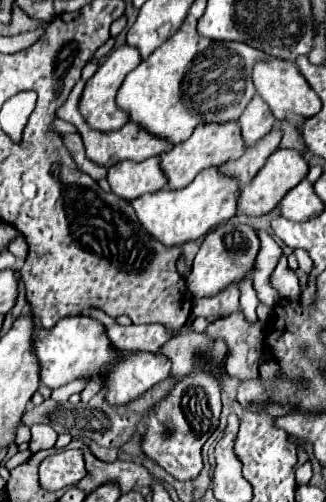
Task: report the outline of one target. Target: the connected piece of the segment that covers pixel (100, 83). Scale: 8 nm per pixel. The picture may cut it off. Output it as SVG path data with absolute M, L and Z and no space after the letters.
M120 46L116 50L112 50L106 60L102 62L102 66L98 68L98 72L86 82L84 86L84 92L82 92L82 98L78 102L78 110L82 114L82 118L86 120L86 124L92 128L92 130L98 130L98 132L112 132L112 130L118 130L122 128L128 120L126 120L126 112L118 110L116 108L116 92L120 88L120 84L124 82L126 74L132 72L136 66L140 64L140 56L138 56L138 50L136 48L130 48L130 46Z

